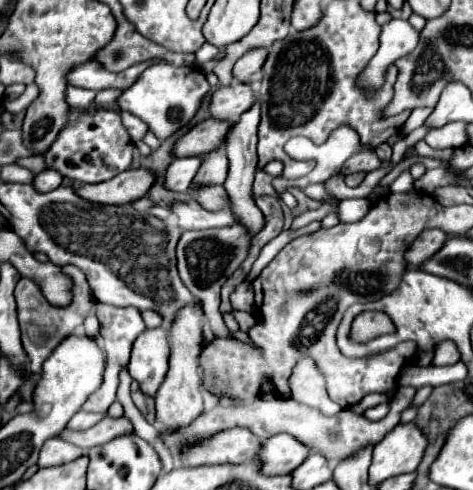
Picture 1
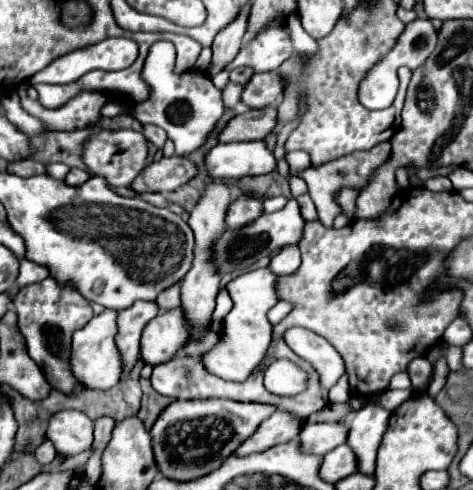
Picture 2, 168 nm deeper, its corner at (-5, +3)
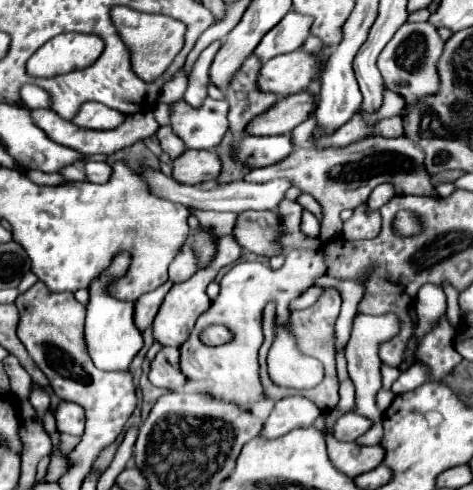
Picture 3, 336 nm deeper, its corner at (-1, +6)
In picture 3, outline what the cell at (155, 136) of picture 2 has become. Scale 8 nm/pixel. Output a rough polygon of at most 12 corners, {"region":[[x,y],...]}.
{"region":[[159,127],[161,149],[175,161],[187,147],[173,129]]}

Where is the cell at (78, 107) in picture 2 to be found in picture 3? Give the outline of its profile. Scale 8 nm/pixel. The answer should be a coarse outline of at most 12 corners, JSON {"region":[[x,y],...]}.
{"region":[[89,101],[73,123],[87,129],[115,129],[125,115]]}

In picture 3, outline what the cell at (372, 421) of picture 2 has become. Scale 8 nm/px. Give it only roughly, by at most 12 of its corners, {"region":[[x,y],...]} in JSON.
{"region":[[357,313],[347,343],[349,377],[357,389],[357,413],[375,425],[357,439],[383,439],[379,343],[395,337],[393,313]]}

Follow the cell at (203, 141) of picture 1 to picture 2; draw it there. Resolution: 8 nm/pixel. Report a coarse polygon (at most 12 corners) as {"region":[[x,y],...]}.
{"region":[[275,108],[231,118],[219,142],[263,140],[275,128]]}

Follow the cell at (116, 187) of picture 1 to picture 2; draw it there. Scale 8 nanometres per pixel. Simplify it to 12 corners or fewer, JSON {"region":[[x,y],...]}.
{"region":[[183,156],[151,162],[131,190],[173,192],[197,174]]}

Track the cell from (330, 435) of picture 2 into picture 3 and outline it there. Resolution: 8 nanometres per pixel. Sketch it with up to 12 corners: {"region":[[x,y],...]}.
{"region":[[347,413],[335,425],[339,441],[355,441],[371,419]]}

